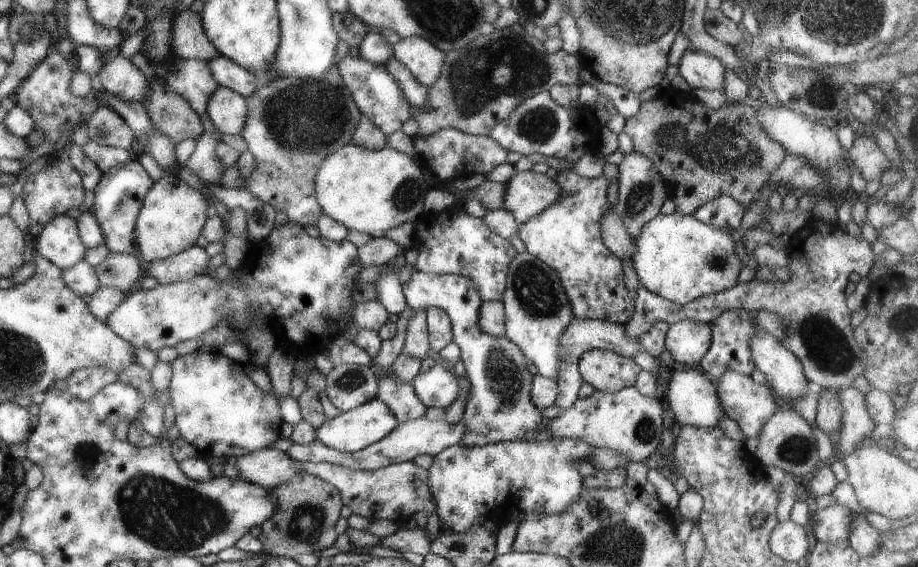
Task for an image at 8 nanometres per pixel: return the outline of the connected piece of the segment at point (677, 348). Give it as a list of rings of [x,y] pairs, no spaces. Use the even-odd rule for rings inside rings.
[[[674,321],[669,324],[665,336],[665,348],[676,365],[684,368],[696,367],[708,352],[712,342],[711,326],[696,321]]]

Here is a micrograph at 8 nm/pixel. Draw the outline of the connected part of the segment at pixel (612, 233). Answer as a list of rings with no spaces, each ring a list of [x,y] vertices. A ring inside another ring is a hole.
[[[610,208],[600,223],[604,244],[620,259],[631,258],[635,251],[633,238],[628,234],[619,214]]]

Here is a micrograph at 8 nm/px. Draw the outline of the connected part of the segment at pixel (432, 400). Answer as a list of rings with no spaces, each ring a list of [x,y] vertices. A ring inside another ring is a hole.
[[[437,364],[429,370],[420,371],[411,383],[418,398],[428,408],[438,406],[448,409],[460,394],[455,376]]]

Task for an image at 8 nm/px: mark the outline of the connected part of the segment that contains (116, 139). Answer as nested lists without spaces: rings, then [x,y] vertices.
[[[107,106],[98,107],[87,120],[86,130],[90,141],[107,147],[131,151],[135,141],[130,125],[114,110]]]

